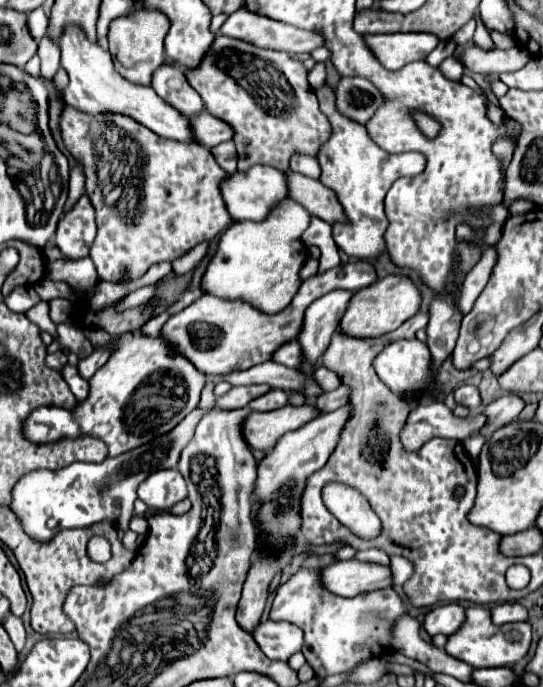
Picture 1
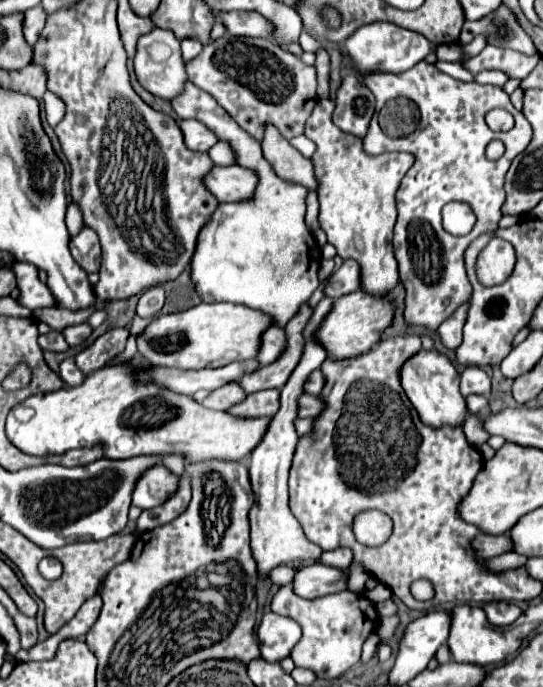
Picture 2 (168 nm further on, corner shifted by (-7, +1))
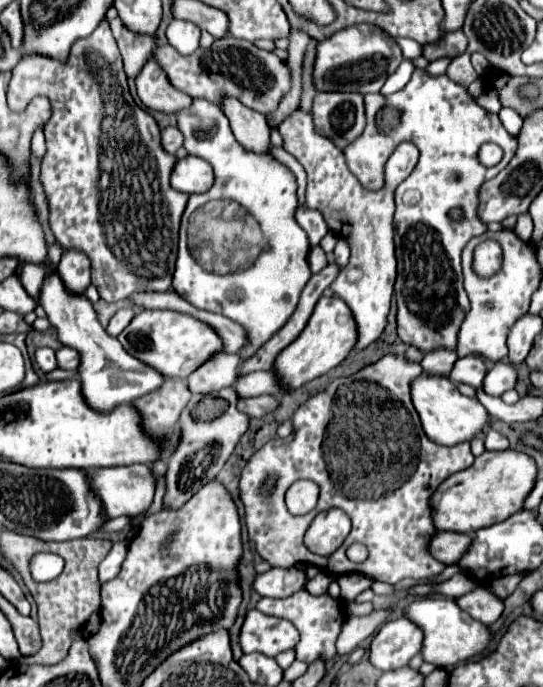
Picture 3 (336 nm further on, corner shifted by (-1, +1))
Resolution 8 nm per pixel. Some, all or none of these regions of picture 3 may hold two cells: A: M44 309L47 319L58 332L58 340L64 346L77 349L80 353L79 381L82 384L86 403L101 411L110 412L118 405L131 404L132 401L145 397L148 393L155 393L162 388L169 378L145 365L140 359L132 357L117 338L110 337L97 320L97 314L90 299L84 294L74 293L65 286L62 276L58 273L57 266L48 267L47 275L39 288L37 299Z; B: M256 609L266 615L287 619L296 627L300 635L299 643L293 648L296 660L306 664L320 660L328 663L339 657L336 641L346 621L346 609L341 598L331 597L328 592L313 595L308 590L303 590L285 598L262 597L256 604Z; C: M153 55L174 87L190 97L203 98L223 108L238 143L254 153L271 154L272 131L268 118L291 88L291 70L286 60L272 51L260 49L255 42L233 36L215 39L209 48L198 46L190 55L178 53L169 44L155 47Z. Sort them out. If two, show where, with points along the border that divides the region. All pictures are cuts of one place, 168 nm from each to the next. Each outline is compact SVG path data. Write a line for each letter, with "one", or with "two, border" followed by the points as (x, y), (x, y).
A: one
B: one
C: two, border (223, 108), (223, 102), (227, 98), (232, 97), (268, 117)

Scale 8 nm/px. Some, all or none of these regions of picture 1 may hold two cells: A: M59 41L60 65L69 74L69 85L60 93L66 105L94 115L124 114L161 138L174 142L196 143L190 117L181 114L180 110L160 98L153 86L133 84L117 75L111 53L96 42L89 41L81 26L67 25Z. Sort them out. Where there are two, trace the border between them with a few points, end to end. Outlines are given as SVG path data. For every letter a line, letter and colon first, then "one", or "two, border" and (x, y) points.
A: one

